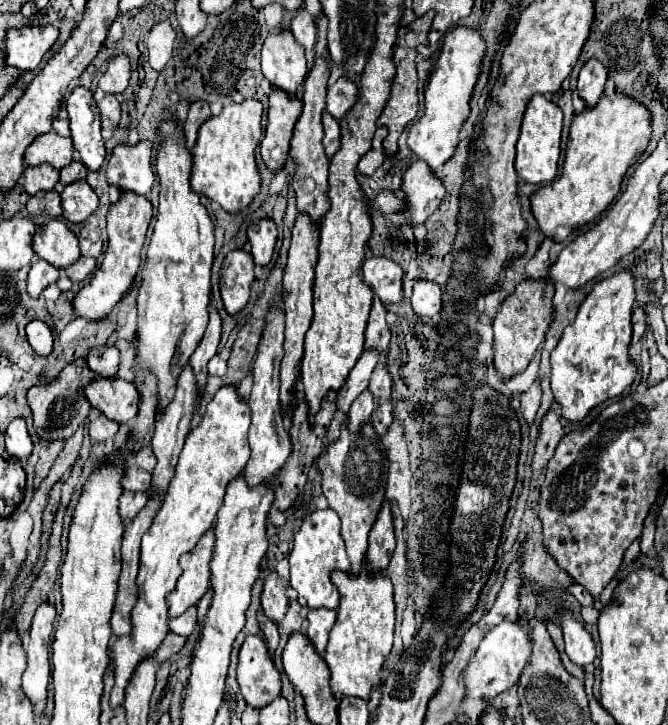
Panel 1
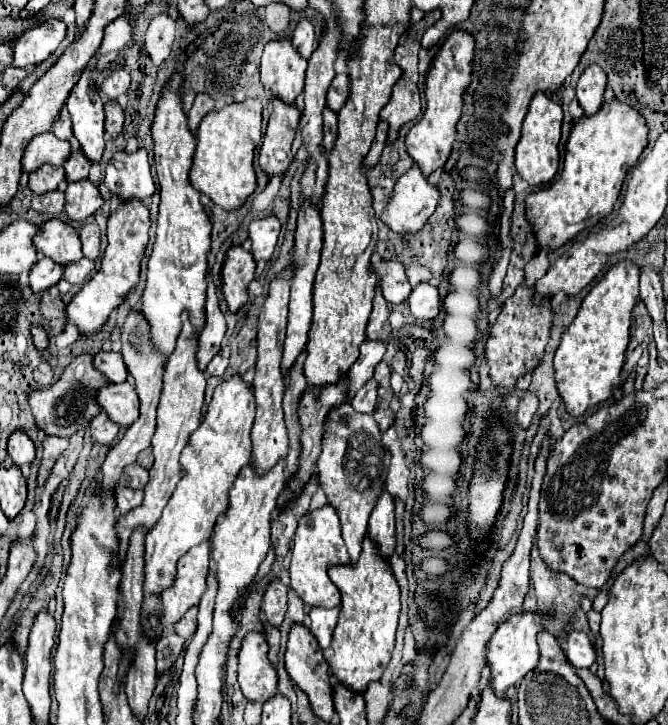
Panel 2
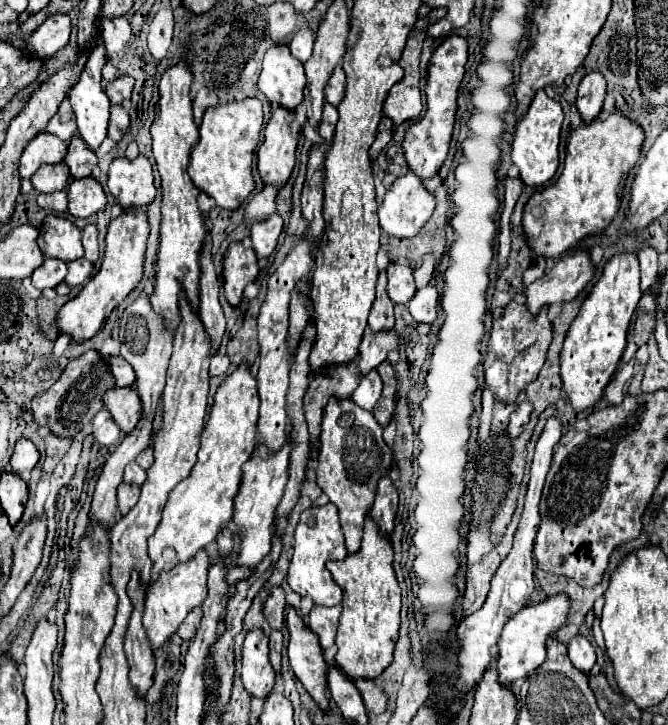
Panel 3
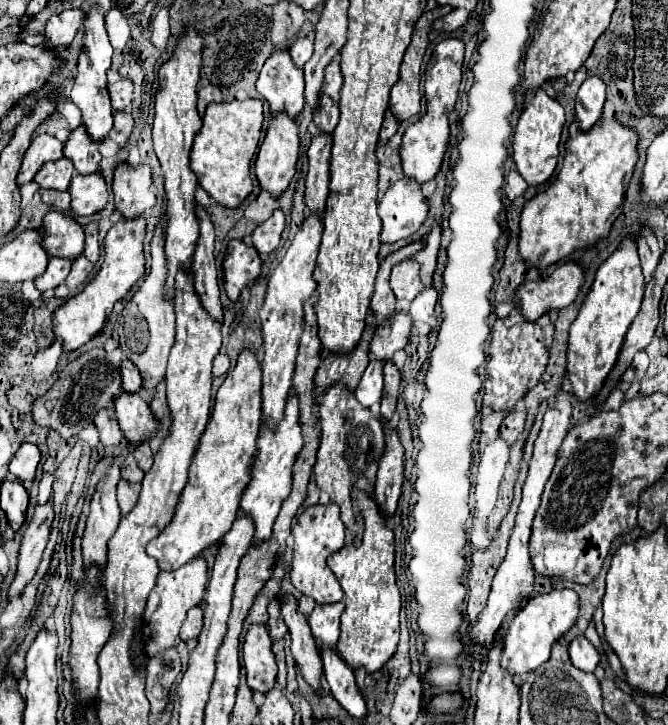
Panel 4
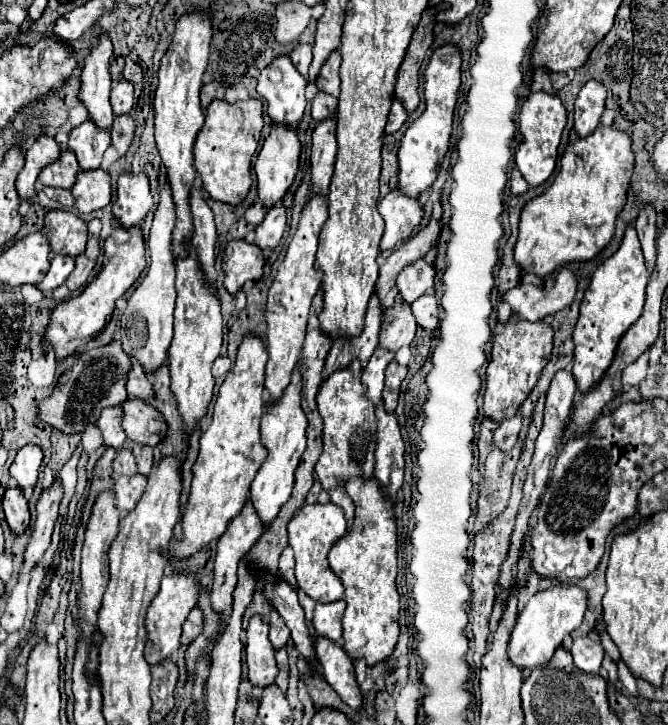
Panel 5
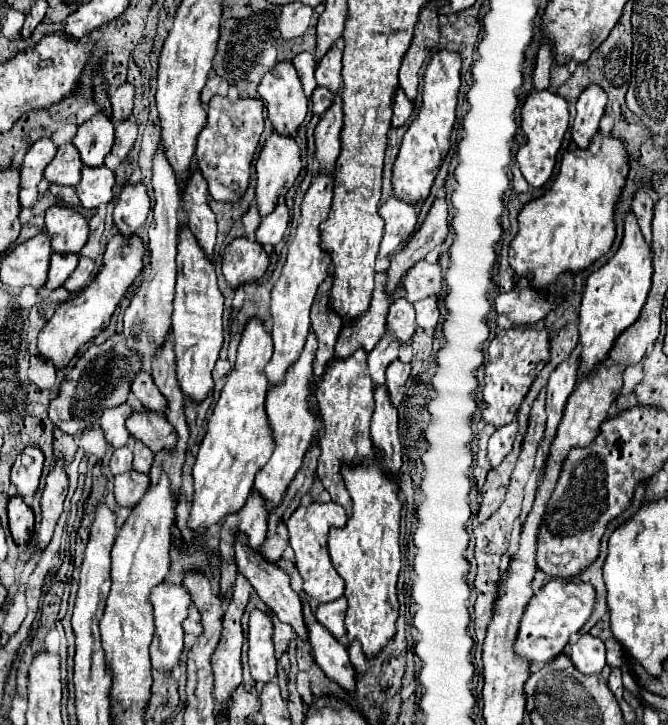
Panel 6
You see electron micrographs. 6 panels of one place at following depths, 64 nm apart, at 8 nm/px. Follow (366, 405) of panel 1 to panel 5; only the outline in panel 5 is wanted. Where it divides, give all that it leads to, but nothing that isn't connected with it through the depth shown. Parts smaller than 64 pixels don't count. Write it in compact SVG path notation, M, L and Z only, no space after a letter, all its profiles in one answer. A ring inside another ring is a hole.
M376 348L376 352L372 354L372 358L368 360L364 374L362 374L362 382L368 386L368 398L372 402L376 402L382 396L382 388L384 388L384 370L386 366L394 360L394 352L386 350L386 348Z

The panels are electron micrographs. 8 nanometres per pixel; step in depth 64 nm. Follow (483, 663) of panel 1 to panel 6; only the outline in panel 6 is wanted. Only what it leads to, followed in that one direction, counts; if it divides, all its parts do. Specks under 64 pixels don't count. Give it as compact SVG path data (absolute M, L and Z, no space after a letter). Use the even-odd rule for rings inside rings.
M560 578L550 580L540 592L534 594L522 616L516 654L528 658L530 662L554 660L564 650L568 638L588 622L588 618L594 612L594 604L596 604L596 590L592 584Z

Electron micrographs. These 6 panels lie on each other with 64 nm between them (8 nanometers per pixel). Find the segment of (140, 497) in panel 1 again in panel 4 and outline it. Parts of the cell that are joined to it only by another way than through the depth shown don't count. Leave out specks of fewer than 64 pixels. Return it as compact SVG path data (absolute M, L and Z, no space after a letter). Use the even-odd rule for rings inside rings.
M124 478L120 480L118 484L118 504L120 504L120 510L122 514L128 514L136 502L138 502L138 496L140 496L140 484L138 482L126 482Z

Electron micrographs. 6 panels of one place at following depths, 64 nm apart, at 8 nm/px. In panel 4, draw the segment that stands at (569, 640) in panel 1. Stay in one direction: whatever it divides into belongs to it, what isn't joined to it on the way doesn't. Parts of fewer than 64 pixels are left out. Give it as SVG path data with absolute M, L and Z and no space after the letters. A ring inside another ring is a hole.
M580 636L580 638L574 638L572 642L570 642L570 660L572 660L572 664L576 666L576 668L580 668L580 670L584 670L584 672L594 672L594 668L598 666L598 662L600 662L600 654L598 654L598 650L584 638L584 636Z

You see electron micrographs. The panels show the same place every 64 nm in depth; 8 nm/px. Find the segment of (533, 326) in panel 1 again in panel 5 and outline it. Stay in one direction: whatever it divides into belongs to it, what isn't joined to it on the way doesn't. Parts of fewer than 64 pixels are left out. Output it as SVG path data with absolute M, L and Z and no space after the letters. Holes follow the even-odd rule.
M512 316L506 324L494 328L490 362L486 366L486 392L484 392L484 414L496 422L514 416L520 404L526 400L530 390L540 378L542 368L550 360L552 352L552 328L544 322L524 322Z

